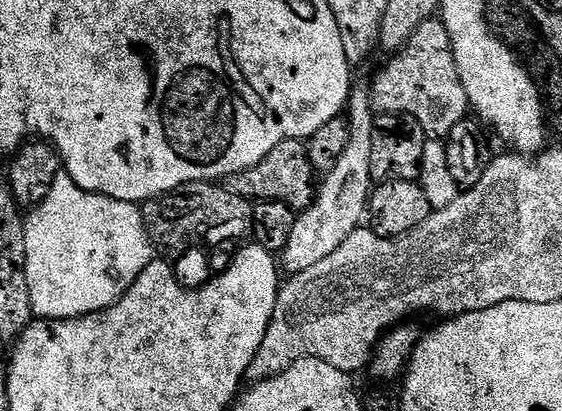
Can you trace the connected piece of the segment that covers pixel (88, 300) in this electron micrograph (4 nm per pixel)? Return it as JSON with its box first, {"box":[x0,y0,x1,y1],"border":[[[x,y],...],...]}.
{"box":[24,177,156,321],"border":[[[66,177],[56,178],[46,192],[46,199],[30,212],[31,215],[25,219],[26,231],[24,233],[27,242],[27,268],[25,278],[25,291],[29,296],[29,307],[33,312],[39,314],[38,318],[43,321],[74,321],[84,317],[94,317],[115,306],[128,291],[134,287],[136,281],[143,276],[144,271],[156,258],[155,251],[151,248],[153,236],[149,230],[145,219],[139,216],[140,208],[133,203],[122,203],[116,199],[110,199],[104,195],[90,195],[87,191],[82,191],[74,181]]]}

